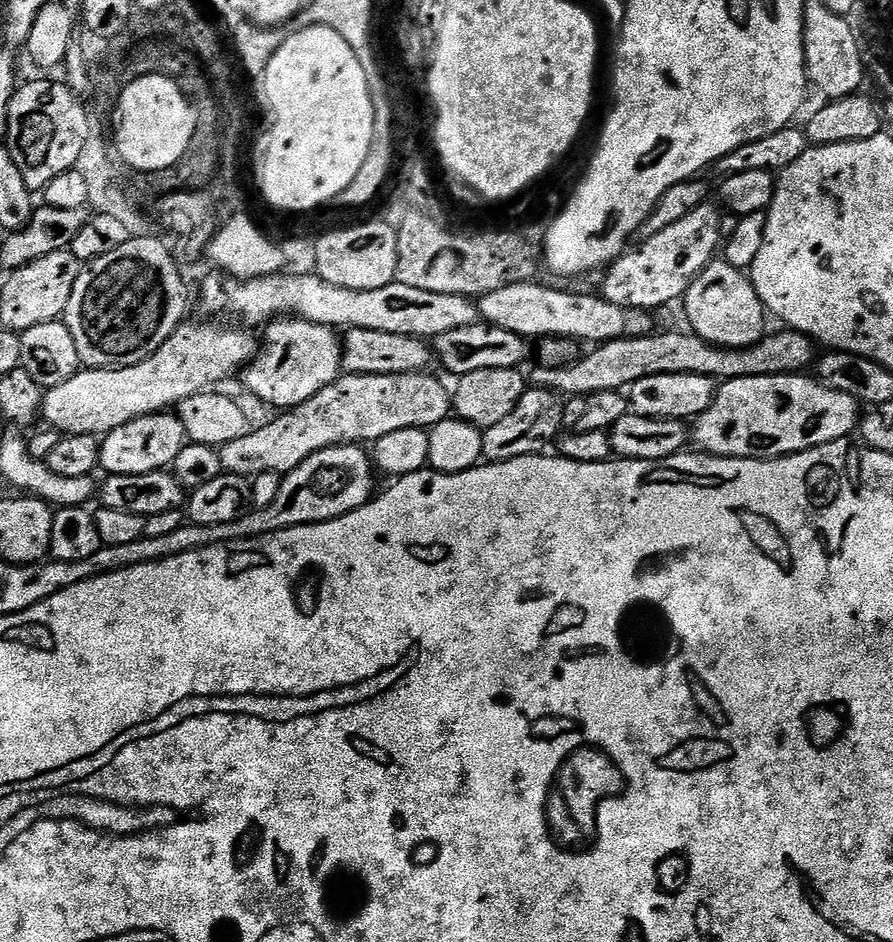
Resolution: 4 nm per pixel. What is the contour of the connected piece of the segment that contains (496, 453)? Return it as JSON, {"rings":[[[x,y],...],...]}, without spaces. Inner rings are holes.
{"rings":[[[529,387],[522,394],[518,406],[514,406],[514,410],[510,410],[510,414],[502,418],[502,422],[494,422],[494,426],[483,429],[483,459],[493,464],[501,464],[514,458],[537,455],[547,440],[555,441],[561,435],[564,401],[565,397],[552,388]]]}

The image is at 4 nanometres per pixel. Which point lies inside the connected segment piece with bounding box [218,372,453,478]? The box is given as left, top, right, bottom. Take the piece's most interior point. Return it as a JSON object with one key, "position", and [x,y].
{"position":[352,409]}

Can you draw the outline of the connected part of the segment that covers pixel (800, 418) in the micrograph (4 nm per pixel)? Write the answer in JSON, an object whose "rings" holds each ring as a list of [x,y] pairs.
{"rings":[[[781,374],[778,376],[747,376],[746,378],[734,378],[725,380],[717,387],[716,397],[712,400],[712,405],[702,415],[695,417],[690,428],[690,440],[699,451],[709,456],[725,456],[726,458],[738,458],[739,460],[779,460],[781,456],[793,456],[796,452],[805,452],[811,448],[817,448],[823,444],[829,444],[835,440],[848,440],[857,431],[862,419],[862,405],[850,394],[839,392],[833,388],[828,388],[819,379],[808,374]]]}

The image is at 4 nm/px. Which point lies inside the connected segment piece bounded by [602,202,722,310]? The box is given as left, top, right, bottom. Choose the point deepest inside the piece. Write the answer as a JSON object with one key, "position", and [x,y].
{"position":[661,271]}

